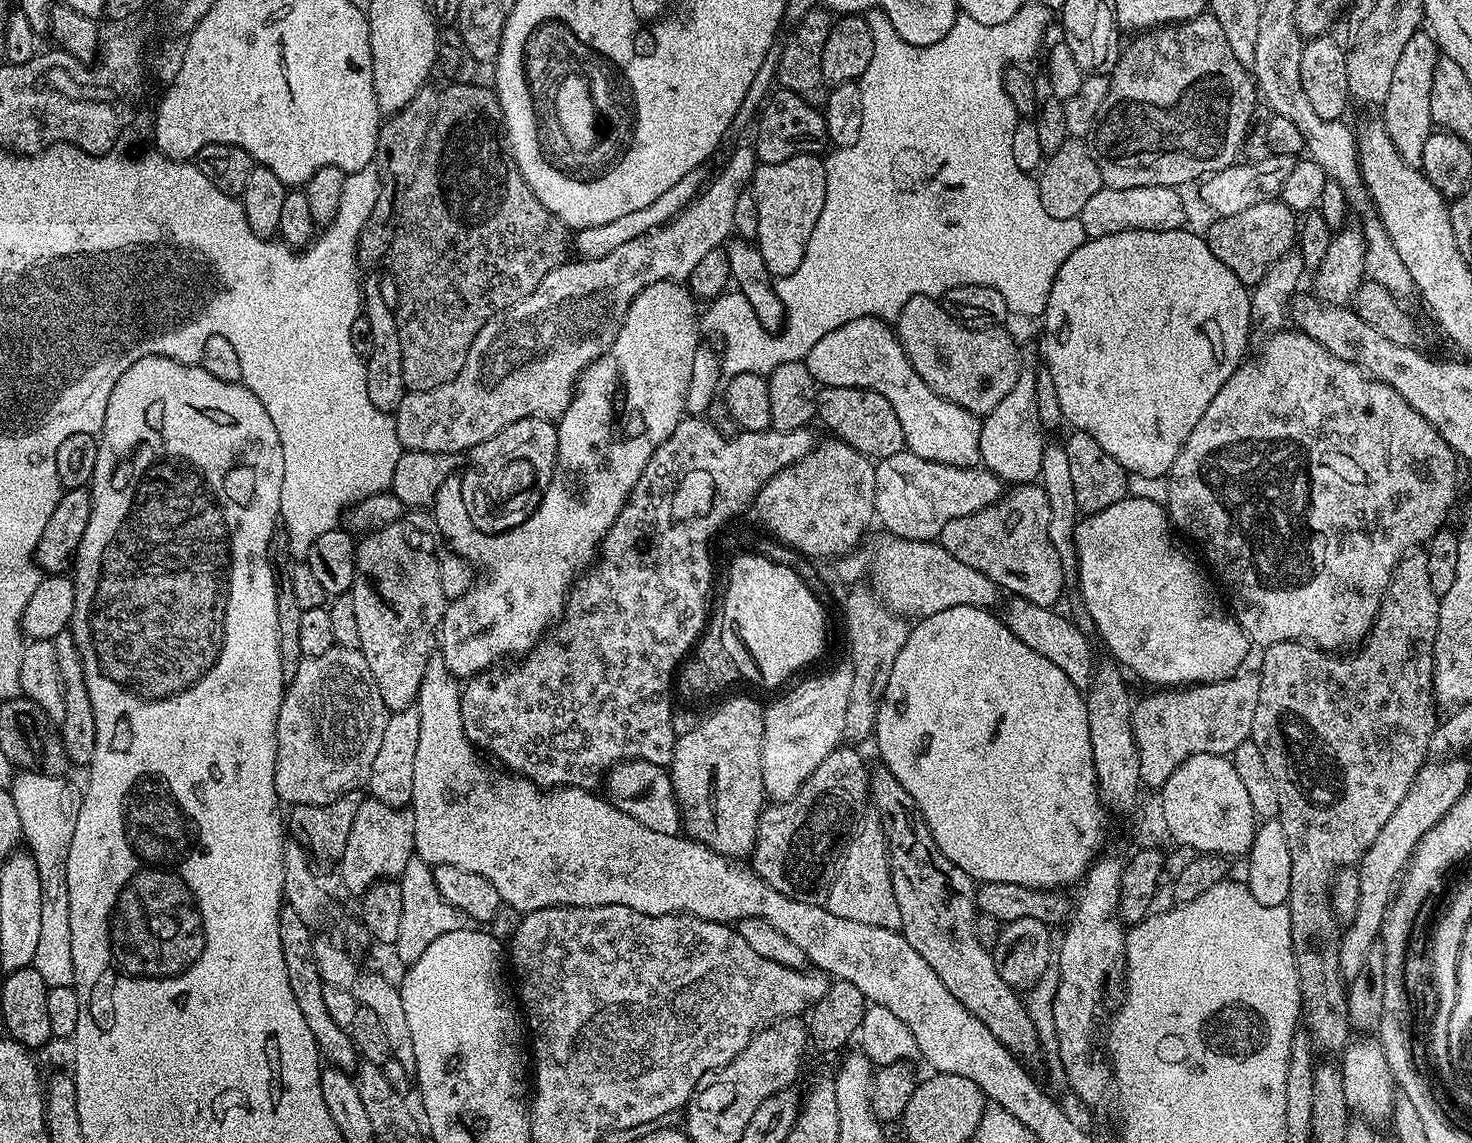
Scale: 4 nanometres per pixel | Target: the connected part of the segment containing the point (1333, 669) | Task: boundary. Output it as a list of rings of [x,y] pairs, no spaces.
[[[1412,550],[1402,559],[1400,565],[1392,572],[1392,581],[1388,583],[1384,597],[1380,599],[1380,613],[1372,623],[1372,628],[1364,637],[1362,643],[1351,654],[1333,654],[1320,648],[1313,648],[1307,642],[1291,640],[1269,644],[1263,649],[1264,657],[1260,660],[1258,675],[1260,689],[1258,690],[1258,706],[1254,706],[1254,722],[1250,739],[1262,750],[1262,758],[1266,761],[1266,770],[1270,770],[1270,778],[1274,782],[1274,790],[1278,794],[1280,807],[1279,822],[1286,834],[1286,846],[1290,846],[1290,894],[1288,895],[1287,910],[1290,914],[1290,938],[1294,950],[1296,973],[1300,979],[1300,1006],[1302,1009],[1302,1024],[1312,1039],[1313,1049],[1320,1052],[1343,1053],[1350,1043],[1350,1025],[1348,1022],[1348,993],[1346,977],[1340,970],[1340,934],[1341,926],[1337,924],[1332,913],[1331,892],[1336,873],[1343,866],[1359,865],[1361,856],[1378,838],[1378,830],[1386,826],[1386,818],[1394,814],[1398,802],[1406,796],[1406,790],[1412,785],[1412,780],[1420,773],[1420,769],[1429,755],[1428,743],[1431,734],[1438,725],[1436,718],[1437,705],[1432,695],[1432,655],[1434,654],[1434,634],[1438,626],[1438,606],[1440,597],[1434,594],[1430,587],[1430,574],[1426,570],[1427,551]]]

